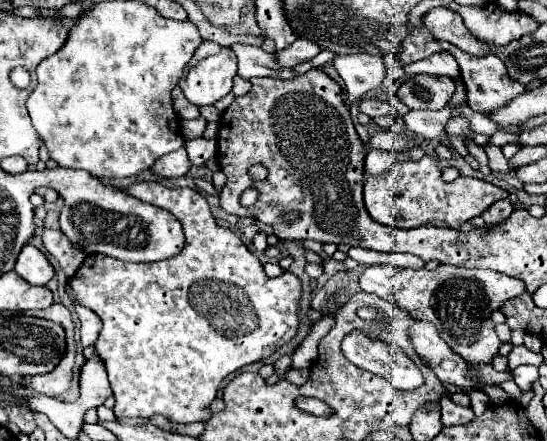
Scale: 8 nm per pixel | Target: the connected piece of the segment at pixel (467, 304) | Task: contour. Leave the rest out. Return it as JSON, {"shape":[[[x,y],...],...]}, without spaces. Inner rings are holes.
{"shape":[[[375,264],[365,268],[359,286],[363,292],[395,302],[419,320],[433,322],[449,348],[473,366],[489,364],[501,346],[501,340],[493,330],[495,324],[489,318],[491,312],[505,300],[523,292],[523,284],[515,278],[495,274],[493,270],[467,270],[453,264],[439,264],[435,270],[409,270],[391,264]]]}

